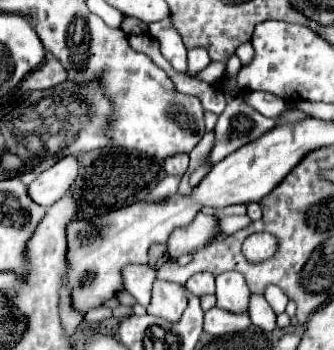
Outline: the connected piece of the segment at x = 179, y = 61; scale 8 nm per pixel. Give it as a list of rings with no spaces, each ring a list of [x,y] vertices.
[[[171,17],[151,23],[149,31],[161,43],[161,53],[173,65],[173,69],[183,75],[191,75],[187,69],[187,49],[183,45],[179,33],[171,27]]]

